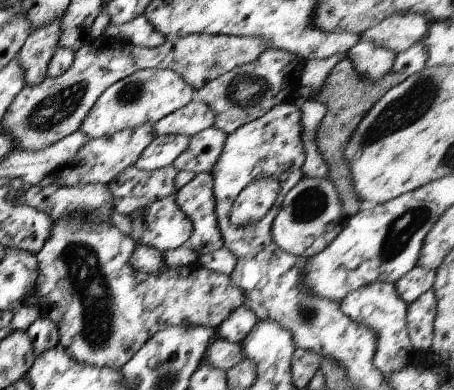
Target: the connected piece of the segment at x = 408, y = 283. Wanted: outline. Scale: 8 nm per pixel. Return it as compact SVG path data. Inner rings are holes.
M422 266L412 268L404 278L400 278L394 284L396 286L396 292L398 292L400 298L408 305L416 302L422 294L433 289L436 280L436 271L422 268Z

